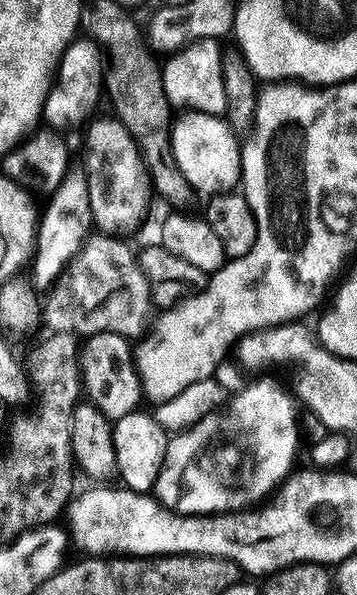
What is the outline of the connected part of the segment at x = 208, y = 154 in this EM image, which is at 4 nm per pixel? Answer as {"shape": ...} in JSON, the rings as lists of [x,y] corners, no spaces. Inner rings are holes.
{"shape":[[[184,112],[170,126],[172,159],[197,195],[226,194],[241,185],[242,142],[224,121],[223,117],[214,114]]]}

